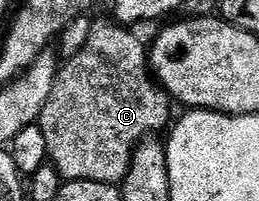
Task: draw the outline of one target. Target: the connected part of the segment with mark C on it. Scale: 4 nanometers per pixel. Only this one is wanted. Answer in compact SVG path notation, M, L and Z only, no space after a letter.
M110 22L111 24L99 24L87 36L87 41L83 44L83 49L72 58L68 64L64 63L59 69L58 76L53 82L53 90L49 94L49 98L45 102L45 106L41 110L37 127L45 134L45 142L47 143L47 155L50 163L55 165L59 175L64 181L69 180L88 180L89 182L101 182L102 184L118 185L127 176L127 171L131 169L131 159L136 148L148 139L152 134L159 134L163 127L166 129L172 123L173 115L171 116L171 107L173 101L162 88L159 87L150 67L149 67L149 52L143 44L134 36L130 27L124 26L118 22Z

